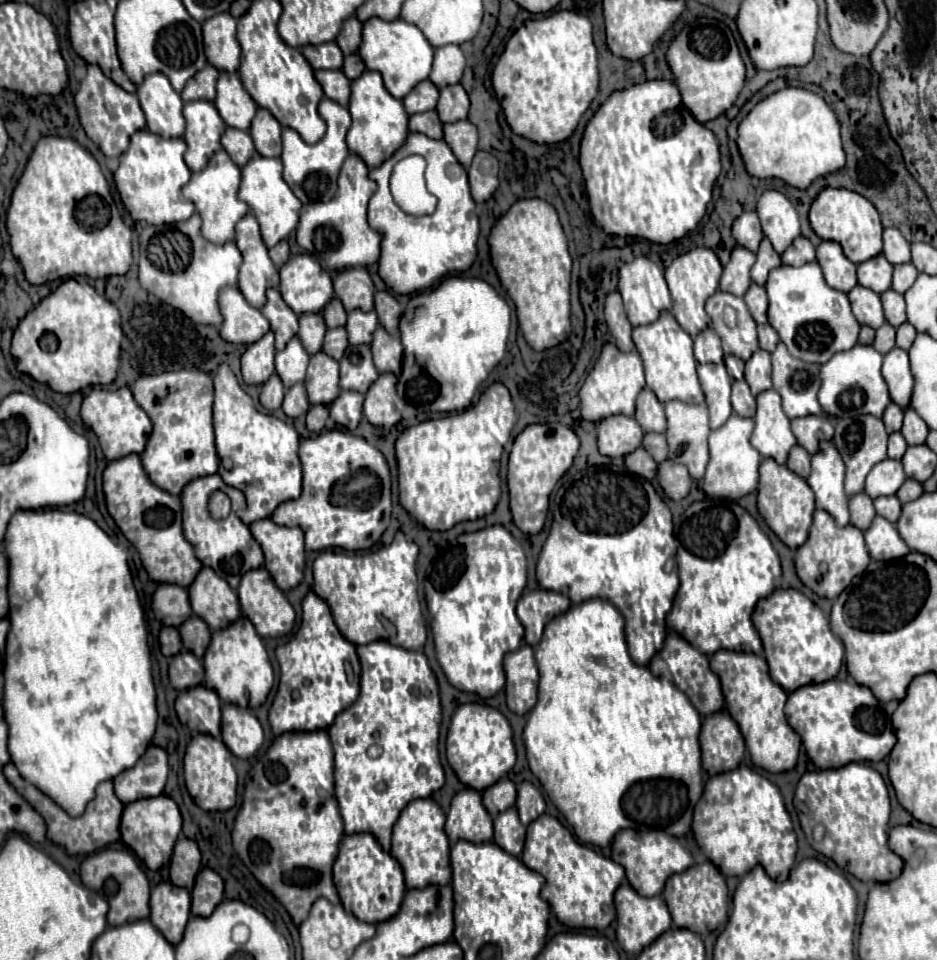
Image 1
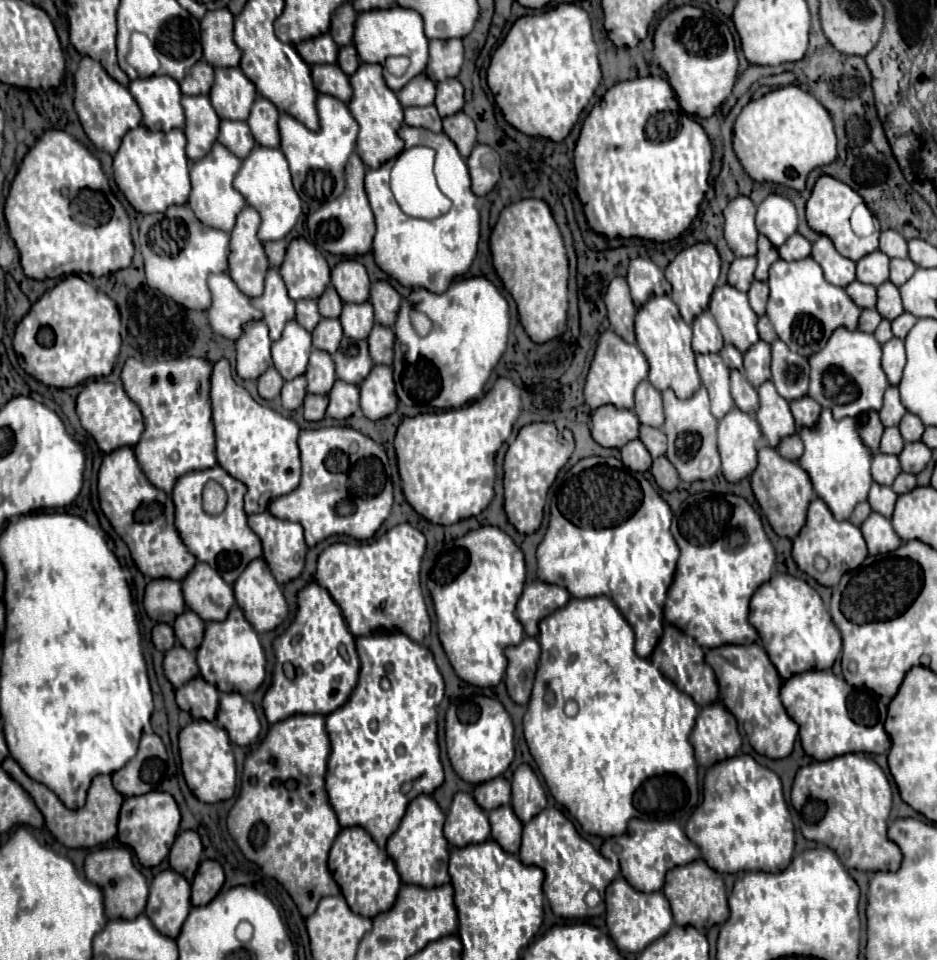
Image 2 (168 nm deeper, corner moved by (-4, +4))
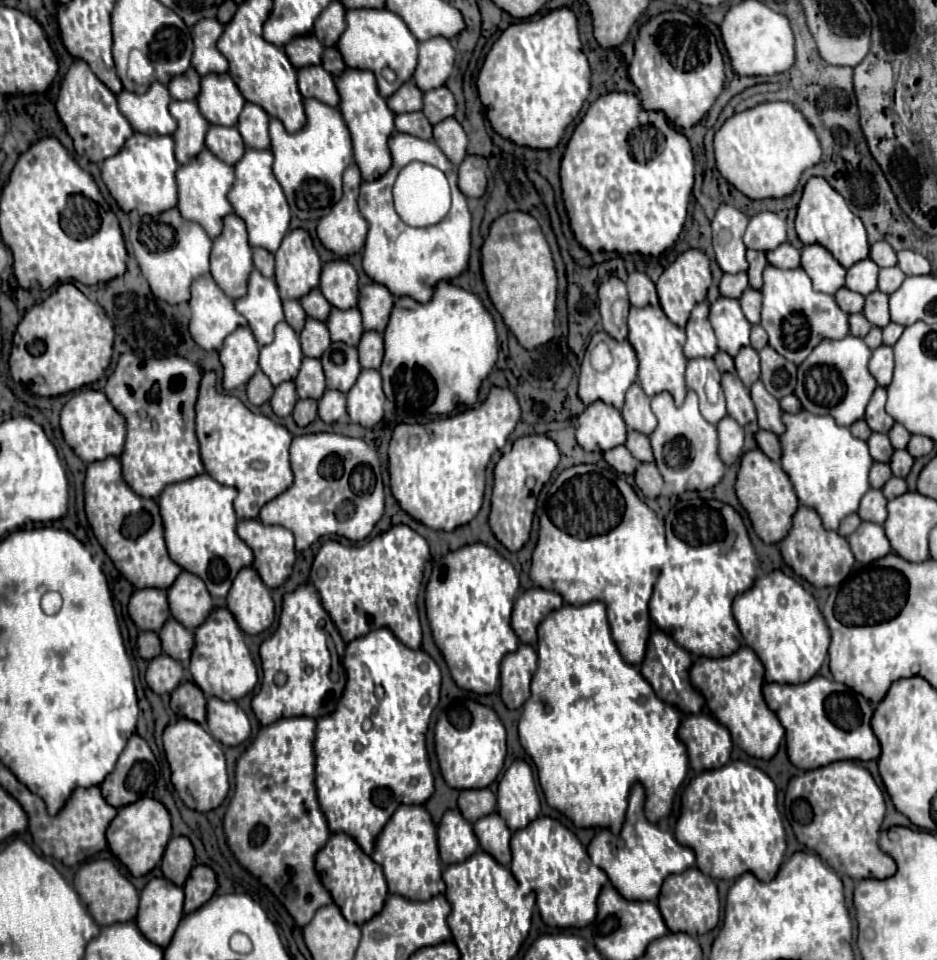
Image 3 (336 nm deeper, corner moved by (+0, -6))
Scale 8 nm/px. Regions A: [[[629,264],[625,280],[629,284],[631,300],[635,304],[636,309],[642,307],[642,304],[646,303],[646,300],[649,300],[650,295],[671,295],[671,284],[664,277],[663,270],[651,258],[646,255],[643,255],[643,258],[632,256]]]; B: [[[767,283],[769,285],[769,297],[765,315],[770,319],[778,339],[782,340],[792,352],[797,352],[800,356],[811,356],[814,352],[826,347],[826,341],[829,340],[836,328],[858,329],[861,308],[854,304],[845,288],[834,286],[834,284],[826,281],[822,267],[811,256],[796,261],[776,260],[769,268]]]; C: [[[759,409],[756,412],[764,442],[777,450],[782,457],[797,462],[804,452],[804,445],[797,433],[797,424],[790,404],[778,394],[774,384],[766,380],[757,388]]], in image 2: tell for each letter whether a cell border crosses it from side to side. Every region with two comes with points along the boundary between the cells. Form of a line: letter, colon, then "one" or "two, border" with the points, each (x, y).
A: one
B: one
C: two, border (797, 433), (787, 435), (775, 448)

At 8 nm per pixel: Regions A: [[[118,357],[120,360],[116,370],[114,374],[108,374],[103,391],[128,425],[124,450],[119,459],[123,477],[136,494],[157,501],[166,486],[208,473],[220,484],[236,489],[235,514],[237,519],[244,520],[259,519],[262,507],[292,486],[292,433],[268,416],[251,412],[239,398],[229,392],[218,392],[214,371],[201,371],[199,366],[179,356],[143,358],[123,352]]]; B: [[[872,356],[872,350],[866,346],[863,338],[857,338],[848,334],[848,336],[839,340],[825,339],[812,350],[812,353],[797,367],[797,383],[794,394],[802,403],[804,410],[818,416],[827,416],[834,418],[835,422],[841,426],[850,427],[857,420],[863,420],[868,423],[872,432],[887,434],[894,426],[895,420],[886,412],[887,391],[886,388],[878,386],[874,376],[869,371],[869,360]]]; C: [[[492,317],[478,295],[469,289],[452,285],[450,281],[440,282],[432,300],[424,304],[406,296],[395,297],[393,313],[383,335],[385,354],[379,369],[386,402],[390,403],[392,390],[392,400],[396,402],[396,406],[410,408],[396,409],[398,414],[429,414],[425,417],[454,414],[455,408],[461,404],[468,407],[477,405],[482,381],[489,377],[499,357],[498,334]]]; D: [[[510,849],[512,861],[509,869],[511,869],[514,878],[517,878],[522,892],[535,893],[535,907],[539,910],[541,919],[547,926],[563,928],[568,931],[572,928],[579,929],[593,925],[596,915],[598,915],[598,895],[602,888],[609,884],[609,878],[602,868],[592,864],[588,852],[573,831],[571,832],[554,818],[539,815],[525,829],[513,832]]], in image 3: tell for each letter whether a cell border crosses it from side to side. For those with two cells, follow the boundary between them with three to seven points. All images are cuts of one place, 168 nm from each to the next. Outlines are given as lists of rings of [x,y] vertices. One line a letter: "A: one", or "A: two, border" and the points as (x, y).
A: two, border (203, 371), (194, 404), (194, 420), (195, 436), (199, 443), (199, 455), (205, 472)
B: two, border (878, 386), (871, 394), (871, 398), (865, 407), (865, 418)
C: one
D: one

